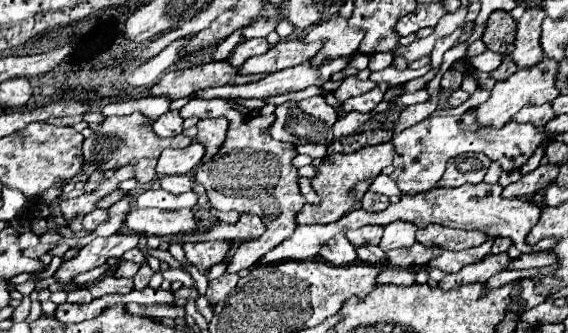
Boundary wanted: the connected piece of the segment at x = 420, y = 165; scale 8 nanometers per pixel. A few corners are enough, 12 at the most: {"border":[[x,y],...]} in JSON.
{"border":[[475,112],[425,118],[393,136],[397,186],[435,188],[449,158],[483,152],[519,170],[545,128],[487,128]]}

